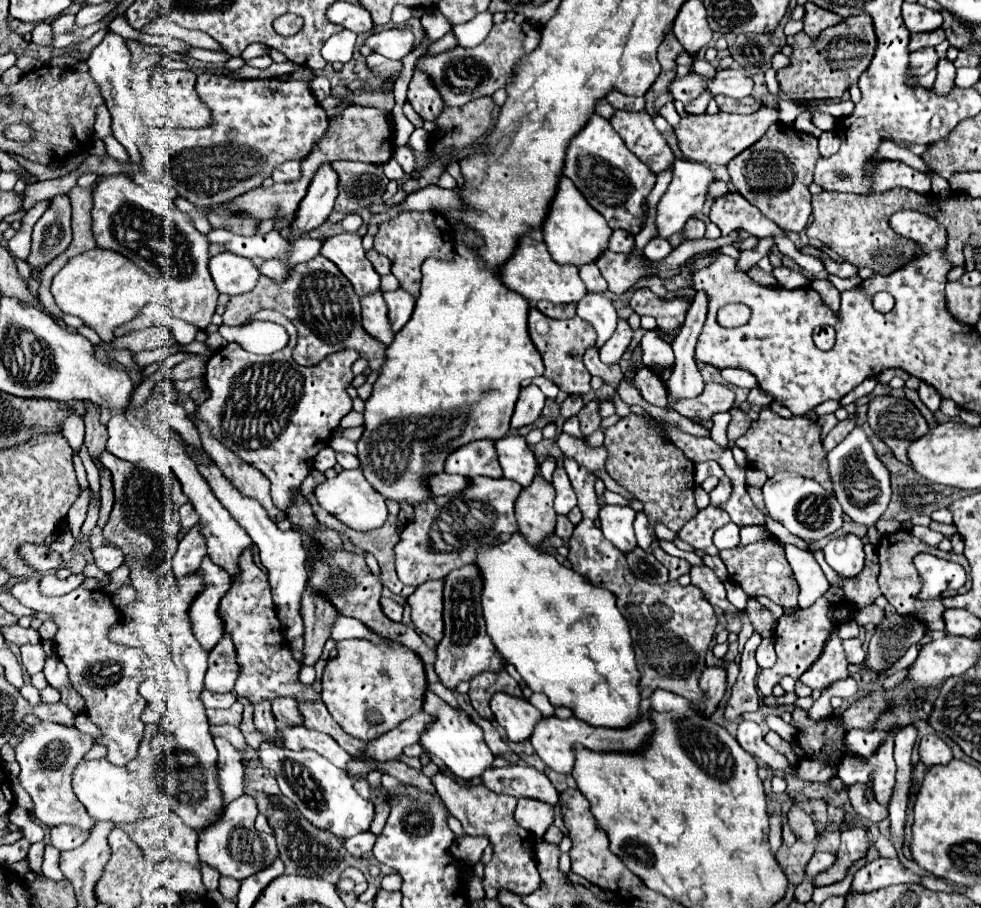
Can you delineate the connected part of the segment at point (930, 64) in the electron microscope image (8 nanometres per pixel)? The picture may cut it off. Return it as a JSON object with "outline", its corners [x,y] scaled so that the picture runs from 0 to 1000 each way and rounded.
{"outline":[[[938,53],[928,59],[928,75],[932,84],[942,84],[956,70],[956,59],[952,53]]]}

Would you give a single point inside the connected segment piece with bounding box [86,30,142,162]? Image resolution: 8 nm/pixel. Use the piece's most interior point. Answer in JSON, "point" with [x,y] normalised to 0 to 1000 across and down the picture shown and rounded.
{"point":[112,66]}

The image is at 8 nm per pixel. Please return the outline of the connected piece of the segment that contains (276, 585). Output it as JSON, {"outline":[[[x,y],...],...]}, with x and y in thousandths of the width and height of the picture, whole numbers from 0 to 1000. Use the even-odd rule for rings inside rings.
{"outline":[[[200,504],[200,513],[204,515],[204,522],[212,529],[212,533],[216,533],[216,542],[220,542],[220,548],[228,555],[228,559],[232,559],[232,564],[241,570],[241,575],[251,584],[251,588],[257,593],[257,597],[263,601],[265,606],[265,617],[275,634],[275,645],[277,645],[277,654],[279,654],[279,665],[281,665],[281,674],[285,678],[285,685],[290,687],[290,698],[294,705],[306,700],[310,696],[310,687],[306,681],[306,659],[310,652],[310,645],[314,641],[314,632],[310,630],[310,608],[308,608],[308,599],[306,599],[306,590],[302,590],[302,586],[294,584],[287,586],[271,566],[271,562],[257,548],[245,546],[245,542],[241,542],[226,524],[226,520],[220,515],[220,511],[214,504],[202,507]]]}

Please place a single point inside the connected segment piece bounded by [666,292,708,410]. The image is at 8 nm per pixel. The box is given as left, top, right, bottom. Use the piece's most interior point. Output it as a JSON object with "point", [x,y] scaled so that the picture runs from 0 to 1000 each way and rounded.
{"point":[698,421]}

